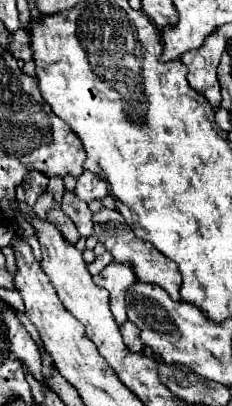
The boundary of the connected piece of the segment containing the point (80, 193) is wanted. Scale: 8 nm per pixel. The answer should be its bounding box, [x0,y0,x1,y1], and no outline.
[74,170,110,202]

